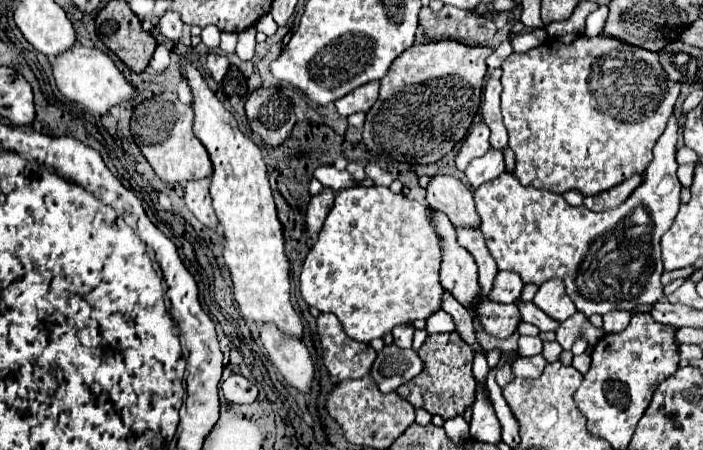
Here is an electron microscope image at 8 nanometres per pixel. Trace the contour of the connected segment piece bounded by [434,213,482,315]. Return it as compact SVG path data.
M434 213L434 221L436 231L442 237L440 283L448 293L454 295L460 305L464 305L474 315L474 301L482 297L478 289L478 267L474 265L470 253L458 245L450 219L442 213Z

